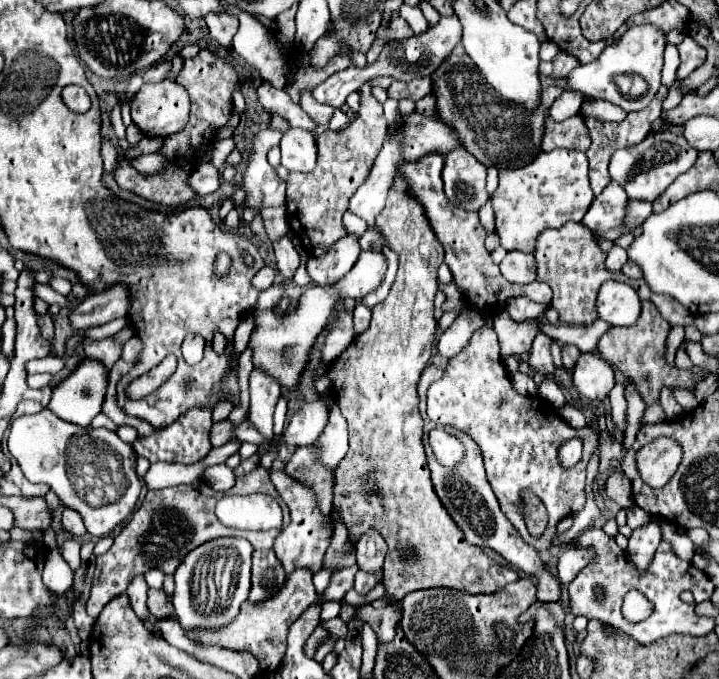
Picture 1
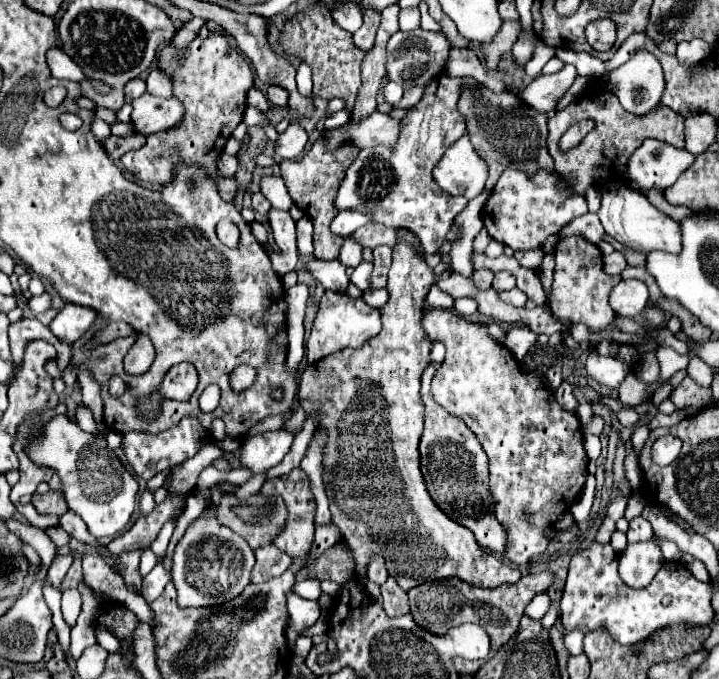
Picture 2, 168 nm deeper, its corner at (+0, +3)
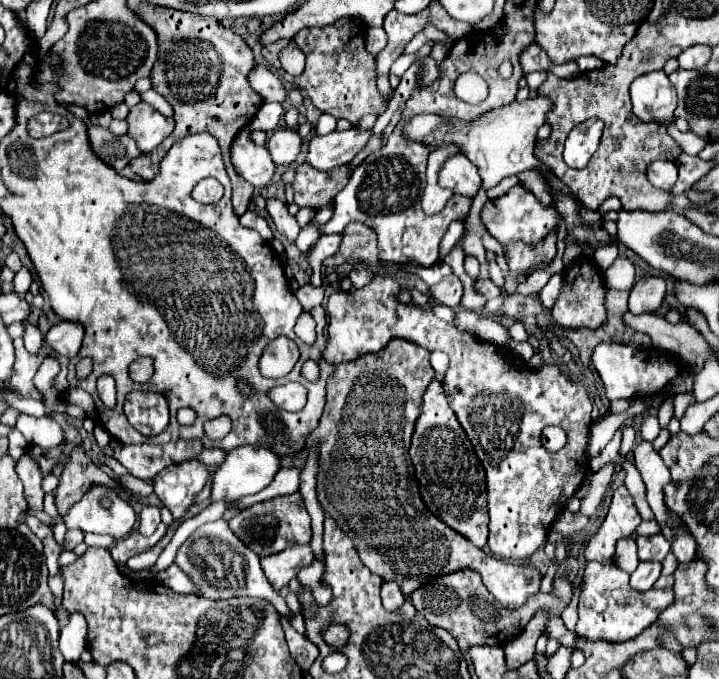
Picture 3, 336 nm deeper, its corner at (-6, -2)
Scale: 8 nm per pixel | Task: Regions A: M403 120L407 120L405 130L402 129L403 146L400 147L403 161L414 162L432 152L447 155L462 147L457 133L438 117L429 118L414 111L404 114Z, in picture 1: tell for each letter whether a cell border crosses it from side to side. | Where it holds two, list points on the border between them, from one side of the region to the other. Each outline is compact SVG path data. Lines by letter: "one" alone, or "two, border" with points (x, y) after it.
A: one

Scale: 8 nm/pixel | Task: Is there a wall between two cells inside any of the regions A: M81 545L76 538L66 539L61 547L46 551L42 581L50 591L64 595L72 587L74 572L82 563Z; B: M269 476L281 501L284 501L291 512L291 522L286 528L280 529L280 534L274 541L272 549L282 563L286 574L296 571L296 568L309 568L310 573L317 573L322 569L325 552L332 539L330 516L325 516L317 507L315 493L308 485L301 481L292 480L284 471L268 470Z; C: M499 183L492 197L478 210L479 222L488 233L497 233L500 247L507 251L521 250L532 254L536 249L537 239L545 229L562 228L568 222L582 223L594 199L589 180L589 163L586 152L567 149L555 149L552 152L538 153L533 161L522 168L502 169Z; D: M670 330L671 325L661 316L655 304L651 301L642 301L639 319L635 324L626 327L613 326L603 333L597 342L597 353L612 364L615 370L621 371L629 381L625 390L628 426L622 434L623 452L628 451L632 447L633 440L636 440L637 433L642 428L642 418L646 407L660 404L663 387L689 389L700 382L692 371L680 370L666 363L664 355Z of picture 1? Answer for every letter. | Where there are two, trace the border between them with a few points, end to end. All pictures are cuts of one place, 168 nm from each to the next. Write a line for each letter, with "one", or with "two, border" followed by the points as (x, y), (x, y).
A: two, border (58, 547), (64, 561), (73, 572)
B: one
C: two, border (490, 199), (491, 207), (494, 211), (495, 232)
D: two, border (629, 383), (636, 388), (646, 406)

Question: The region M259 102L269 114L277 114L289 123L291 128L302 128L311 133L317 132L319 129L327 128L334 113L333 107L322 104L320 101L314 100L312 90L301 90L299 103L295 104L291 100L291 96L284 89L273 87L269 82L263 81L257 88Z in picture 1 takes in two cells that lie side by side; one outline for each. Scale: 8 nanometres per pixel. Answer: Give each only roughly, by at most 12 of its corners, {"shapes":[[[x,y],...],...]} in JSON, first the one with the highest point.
{"shapes":[[[263,81],[259,102],[291,128],[317,132],[316,121],[284,89]],[[301,90],[298,104],[316,121],[328,127],[334,109],[314,100],[312,90]]]}

